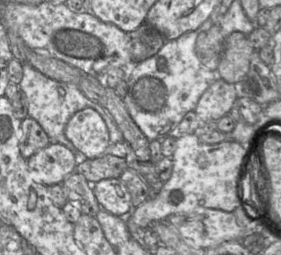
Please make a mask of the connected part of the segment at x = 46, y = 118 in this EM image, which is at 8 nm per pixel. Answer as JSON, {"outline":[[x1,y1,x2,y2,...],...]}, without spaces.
{"outline":[[29,63,23,64,23,78,18,84,20,91,26,96,28,102,28,115,36,120,48,135,50,142,60,143,66,146,74,155,76,165,88,159,65,136,65,127,70,118,84,108,90,107,96,110,106,123,109,131,110,144,124,141,123,135,109,112,99,103,87,98,78,85,68,84,53,80,32,67]]}

